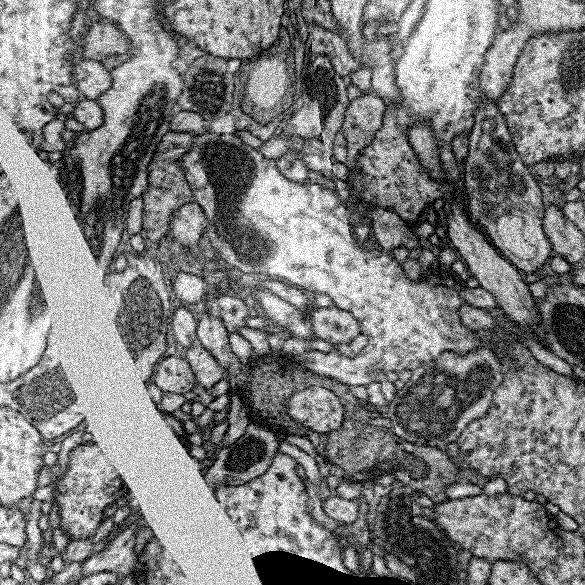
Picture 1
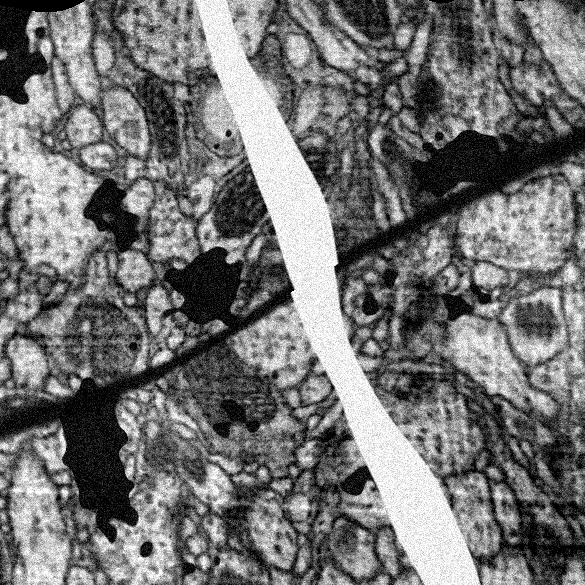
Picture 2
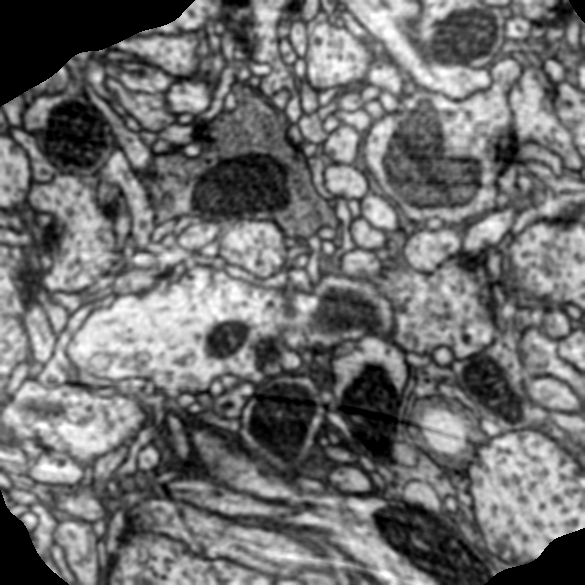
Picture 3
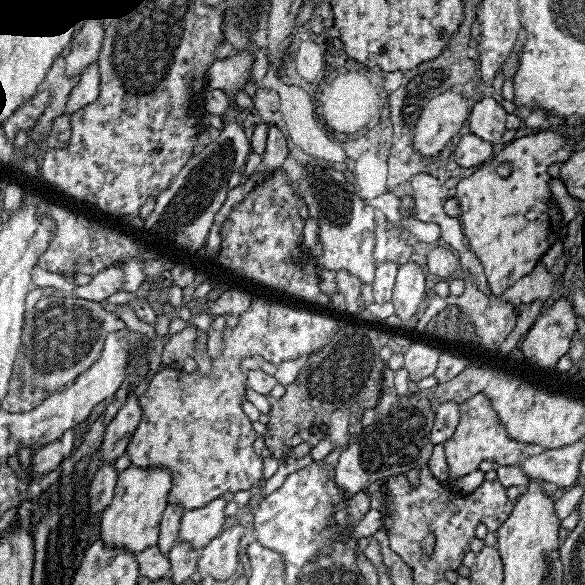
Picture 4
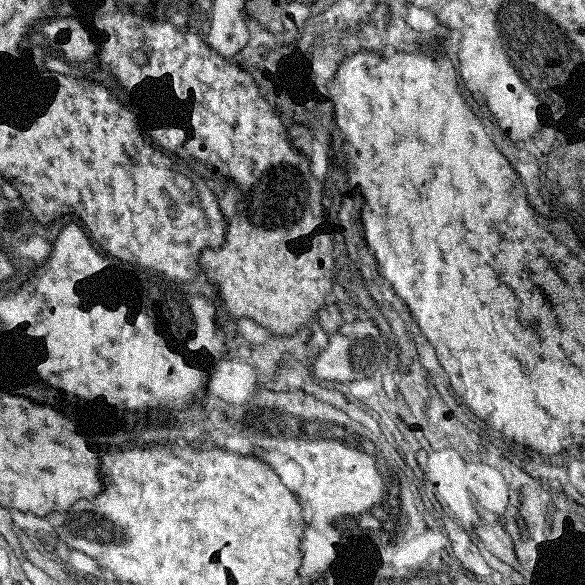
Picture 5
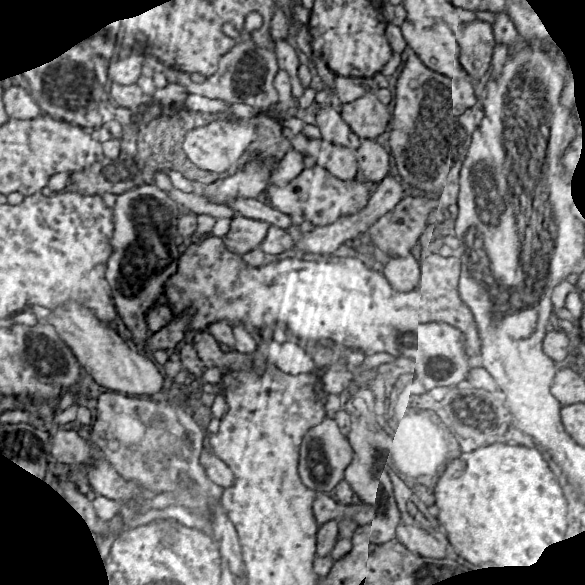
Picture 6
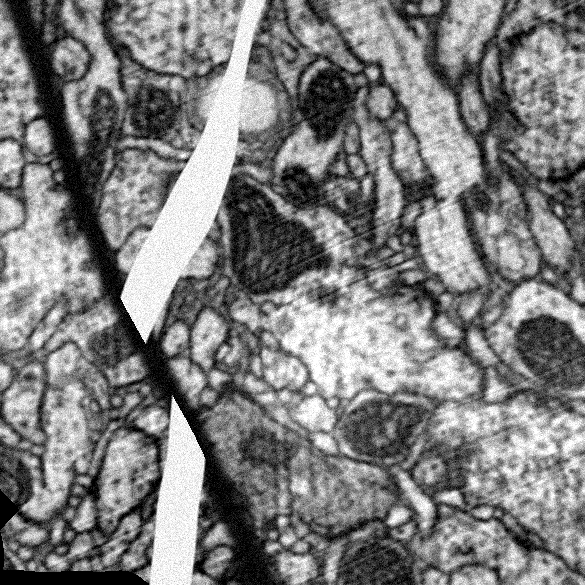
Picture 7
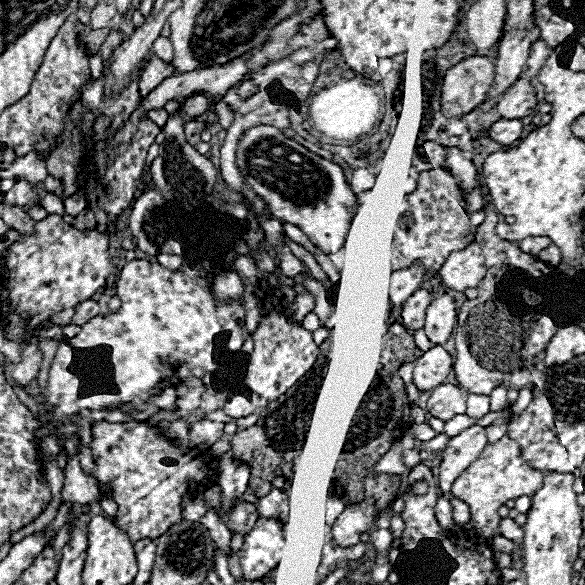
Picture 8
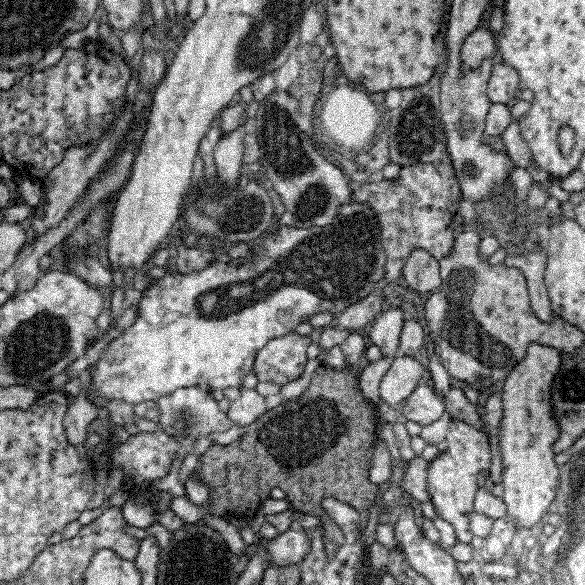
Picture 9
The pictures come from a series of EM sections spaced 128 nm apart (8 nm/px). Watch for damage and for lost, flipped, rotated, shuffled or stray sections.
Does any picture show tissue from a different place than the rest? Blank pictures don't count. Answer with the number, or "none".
5

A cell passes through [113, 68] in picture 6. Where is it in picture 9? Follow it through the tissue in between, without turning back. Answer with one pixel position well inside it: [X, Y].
[290, 547]

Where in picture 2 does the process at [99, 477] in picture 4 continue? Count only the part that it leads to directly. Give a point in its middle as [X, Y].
[506, 512]

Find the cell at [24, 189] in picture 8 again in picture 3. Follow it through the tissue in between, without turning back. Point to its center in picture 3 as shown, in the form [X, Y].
[83, 505]

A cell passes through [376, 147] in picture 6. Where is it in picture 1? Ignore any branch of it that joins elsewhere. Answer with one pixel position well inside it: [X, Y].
[182, 329]

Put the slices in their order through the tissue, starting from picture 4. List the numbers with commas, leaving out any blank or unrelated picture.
4, 2, 8, 3, 9, 7, 1, 6

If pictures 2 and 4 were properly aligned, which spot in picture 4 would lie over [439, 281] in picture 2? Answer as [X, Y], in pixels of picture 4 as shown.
[165, 283]

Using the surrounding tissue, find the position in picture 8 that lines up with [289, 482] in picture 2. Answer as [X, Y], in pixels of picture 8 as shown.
[252, 493]

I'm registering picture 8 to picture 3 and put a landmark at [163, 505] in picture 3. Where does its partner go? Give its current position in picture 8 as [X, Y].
[72, 172]

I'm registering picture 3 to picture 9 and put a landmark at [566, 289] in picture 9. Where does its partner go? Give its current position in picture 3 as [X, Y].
[524, 113]

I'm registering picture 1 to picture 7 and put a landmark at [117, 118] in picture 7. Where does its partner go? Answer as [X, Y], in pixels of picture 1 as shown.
[169, 100]

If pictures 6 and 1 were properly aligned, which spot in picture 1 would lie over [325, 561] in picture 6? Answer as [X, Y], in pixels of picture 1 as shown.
[403, 37]

